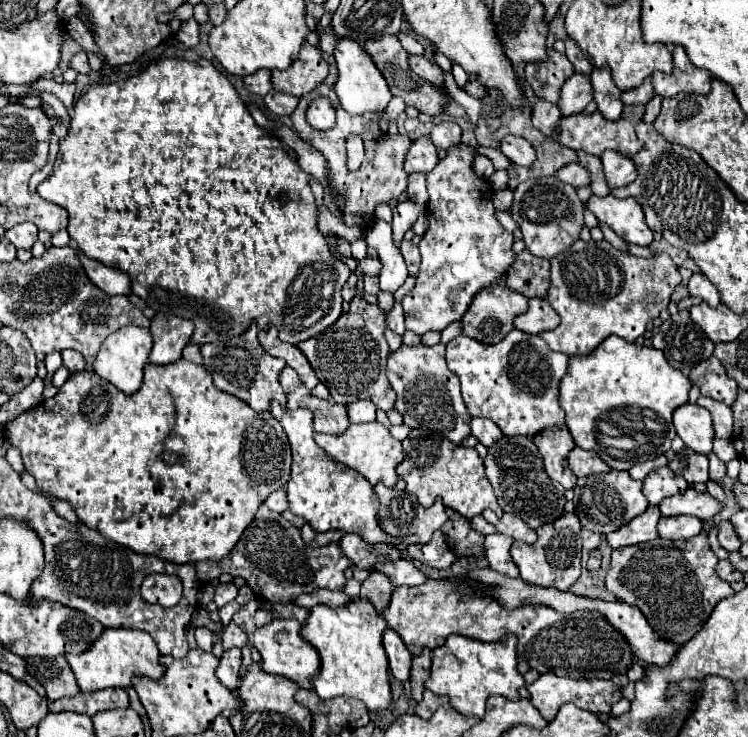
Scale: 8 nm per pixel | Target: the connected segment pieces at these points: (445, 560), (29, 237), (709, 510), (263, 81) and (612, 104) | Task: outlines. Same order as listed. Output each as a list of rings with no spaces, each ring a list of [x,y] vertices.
[[[438,530],[428,544],[410,544],[408,556],[430,568],[448,568],[454,562],[454,552],[446,546],[444,534]]]
[[[18,224],[18,226],[14,226],[14,228],[10,228],[10,230],[6,230],[6,234],[4,234],[16,248],[26,248],[26,250],[30,250],[32,248],[32,244],[38,240],[38,228],[34,226],[34,224]]]
[[[692,486],[678,496],[670,496],[664,502],[658,504],[662,516],[680,516],[680,514],[690,514],[700,520],[714,518],[720,510],[722,504],[714,500],[710,494],[698,494]]]
[[[258,70],[244,78],[244,88],[256,96],[266,96],[272,90],[270,70]]]
[[[606,66],[594,68],[592,74],[592,86],[594,86],[594,100],[598,104],[598,110],[608,120],[618,120],[622,116],[622,100],[620,100],[620,88],[612,82],[610,70]]]

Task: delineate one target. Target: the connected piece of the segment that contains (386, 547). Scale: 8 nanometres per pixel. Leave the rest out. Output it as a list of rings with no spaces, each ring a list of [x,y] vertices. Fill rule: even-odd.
[[[344,534],[340,540],[342,552],[362,570],[372,570],[376,564],[398,560],[400,550],[390,544],[368,544],[358,534]]]

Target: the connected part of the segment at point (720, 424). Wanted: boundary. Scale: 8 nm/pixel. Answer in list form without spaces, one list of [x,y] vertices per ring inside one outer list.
[[[700,396],[698,406],[704,406],[714,420],[714,428],[716,428],[716,438],[730,438],[732,436],[732,408],[726,404],[720,404],[716,400],[710,400],[706,396]]]

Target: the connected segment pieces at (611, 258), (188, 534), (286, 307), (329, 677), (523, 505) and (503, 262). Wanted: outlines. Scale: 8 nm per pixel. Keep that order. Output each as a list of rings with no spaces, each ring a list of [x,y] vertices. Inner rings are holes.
[[[576,240],[568,250],[550,258],[548,302],[560,314],[560,326],[540,332],[544,342],[566,356],[592,352],[604,338],[616,334],[634,342],[646,332],[648,320],[668,308],[672,290],[682,282],[678,266],[668,254],[638,258],[614,248],[608,240]]]
[[[178,360],[178,362],[168,364],[164,368],[156,366],[156,364],[146,364],[143,372],[144,380],[140,390],[131,395],[118,392],[114,386],[110,386],[108,382],[102,382],[96,374],[92,374],[88,370],[84,370],[82,374],[70,374],[70,378],[64,382],[64,386],[58,390],[56,396],[40,402],[36,408],[20,414],[16,420],[12,420],[4,426],[6,440],[12,442],[22,452],[24,468],[26,468],[26,472],[30,472],[36,478],[38,488],[44,492],[50,492],[62,500],[68,500],[74,506],[80,522],[84,522],[92,530],[98,530],[102,536],[114,538],[114,542],[122,542],[122,546],[130,546],[130,548],[138,550],[138,554],[154,554],[154,556],[174,562],[174,564],[220,560],[222,556],[230,554],[234,542],[238,542],[242,532],[250,526],[260,504],[268,498],[268,494],[278,488],[284,488],[288,484],[292,456],[290,456],[290,444],[284,434],[284,428],[270,412],[256,412],[240,398],[234,398],[232,394],[218,390],[212,384],[212,378],[204,366],[192,364],[188,360]],[[160,370],[166,372],[166,380],[162,384],[166,388],[156,386],[158,384],[156,374]]]
[[[162,58],[150,62],[150,66],[138,76],[130,76],[126,80],[110,84],[90,86],[74,104],[72,124],[66,138],[60,140],[56,166],[52,168],[52,174],[38,186],[38,194],[44,200],[62,206],[68,212],[68,232],[76,246],[88,258],[100,260],[106,266],[114,266],[126,272],[130,276],[132,294],[146,300],[146,304],[154,312],[170,312],[178,318],[196,322],[196,330],[190,338],[192,344],[202,346],[208,342],[228,342],[234,336],[242,336],[242,332],[250,328],[250,322],[258,320],[260,316],[270,318],[270,322],[278,328],[280,340],[298,344],[306,338],[312,338],[314,334],[320,334],[342,314],[340,290],[352,274],[352,270],[330,254],[328,242],[318,230],[318,212],[306,174],[302,174],[298,162],[294,162],[288,156],[280,140],[270,138],[266,130],[262,130],[254,122],[234,86],[208,60],[188,62],[182,58]]]
[[[356,598],[350,602],[350,608],[344,610],[328,606],[314,606],[310,610],[310,616],[302,626],[302,636],[318,648],[320,654],[320,674],[314,678],[314,690],[320,698],[352,696],[362,700],[368,712],[384,712],[390,708],[392,692],[388,682],[388,658],[382,648],[384,628],[384,618],[364,598]]]
[[[504,436],[494,446],[488,448],[484,466],[486,466],[486,476],[494,486],[494,492],[502,510],[520,516],[530,528],[536,530],[538,526],[554,522],[564,514],[564,502],[566,502],[564,488],[546,474],[542,466],[542,456],[530,438]]]
[[[456,144],[450,150],[446,150],[446,158],[442,158],[436,168],[428,174],[428,230],[424,238],[420,240],[418,248],[422,254],[420,262],[420,274],[416,278],[416,286],[410,294],[402,298],[402,308],[406,312],[406,328],[424,334],[428,330],[442,332],[450,322],[460,320],[464,312],[468,310],[472,298],[486,288],[492,280],[502,276],[510,264],[514,262],[516,254],[512,252],[512,234],[506,232],[494,218],[494,206],[492,206],[492,188],[486,180],[478,178],[472,170],[472,148],[466,144]]]

